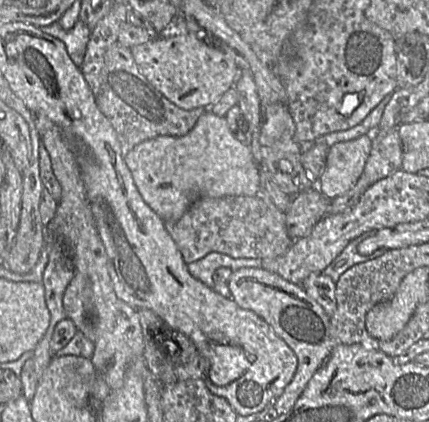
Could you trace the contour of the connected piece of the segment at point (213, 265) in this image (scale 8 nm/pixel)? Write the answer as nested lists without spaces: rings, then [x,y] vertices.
[[[212,252],[202,259],[187,264],[189,273],[206,286],[214,286],[213,275],[218,268],[226,267],[233,271],[243,267],[261,267],[261,259],[255,258],[233,258],[225,254]]]

